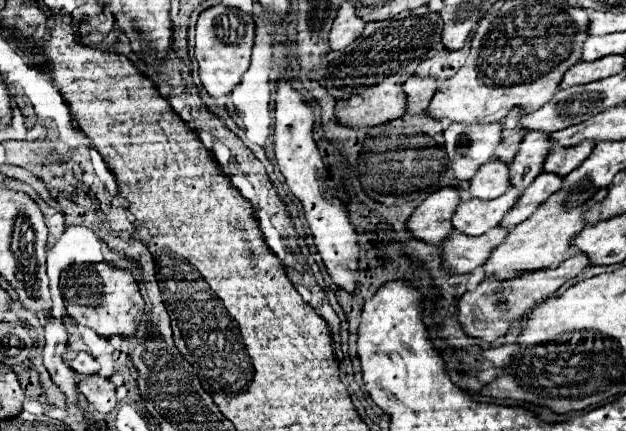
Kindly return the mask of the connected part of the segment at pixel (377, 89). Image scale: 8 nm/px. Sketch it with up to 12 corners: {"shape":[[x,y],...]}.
{"shape":[[393,68],[361,92],[329,88],[335,116],[347,126],[377,126],[407,110],[403,82]]}

